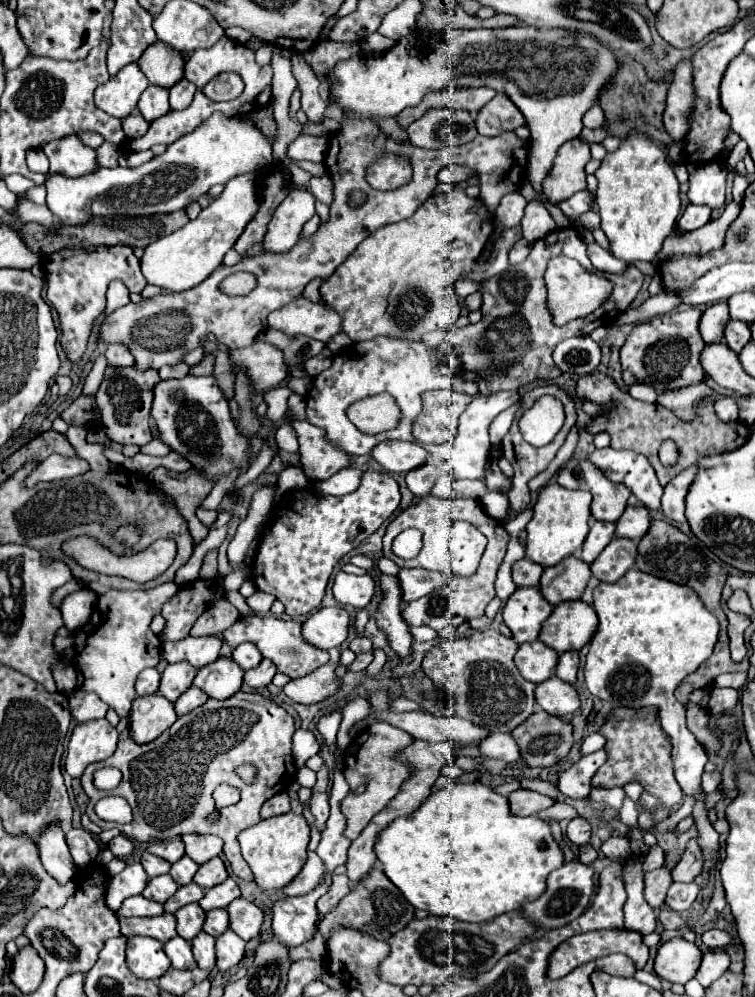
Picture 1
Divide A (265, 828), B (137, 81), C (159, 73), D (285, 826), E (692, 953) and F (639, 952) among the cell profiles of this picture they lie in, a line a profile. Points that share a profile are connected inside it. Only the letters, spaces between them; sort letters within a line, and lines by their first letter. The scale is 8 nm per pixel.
A D
B
C
E
F

